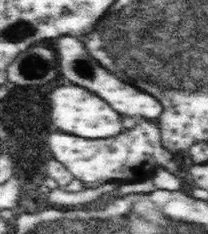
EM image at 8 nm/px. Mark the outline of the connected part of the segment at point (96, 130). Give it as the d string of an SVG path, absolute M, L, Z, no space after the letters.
M58 86L54 92L50 92L50 104L52 104L52 124L66 132L66 134L76 134L80 138L112 138L118 134L125 133L122 128L122 118L120 114L116 114L116 110L112 110L112 106L108 106L100 96L88 94L90 90L82 88L82 86Z

